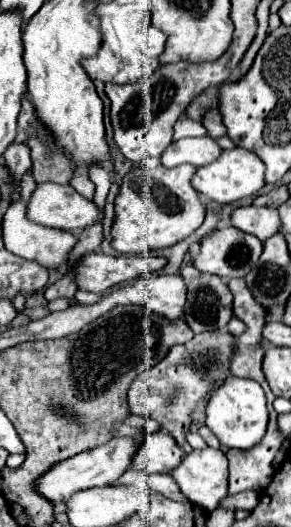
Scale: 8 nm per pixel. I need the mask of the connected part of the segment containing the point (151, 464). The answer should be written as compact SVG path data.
M162 430L156 434L148 434L142 440L140 448L132 458L132 468L148 474L156 474L156 472L166 474L182 462L182 456L184 456L182 448L174 442L170 434Z

